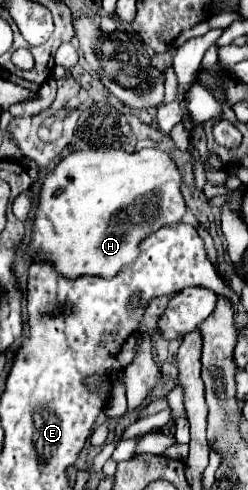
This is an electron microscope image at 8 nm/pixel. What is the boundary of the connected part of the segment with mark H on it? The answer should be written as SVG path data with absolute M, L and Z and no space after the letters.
M147 147L127 153L123 149L95 149L95 151L75 151L69 153L53 173L47 175L39 205L35 211L33 221L33 237L29 257L35 259L49 259L55 269L65 277L79 277L79 275L101 275L111 277L123 265L131 263L139 251L137 245L149 233L157 231L163 225L179 223L185 215L185 199L181 193L183 183L183 169L175 159L171 159L165 151Z

